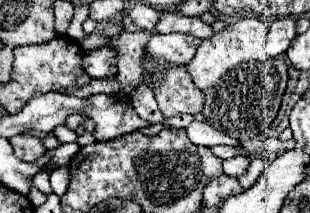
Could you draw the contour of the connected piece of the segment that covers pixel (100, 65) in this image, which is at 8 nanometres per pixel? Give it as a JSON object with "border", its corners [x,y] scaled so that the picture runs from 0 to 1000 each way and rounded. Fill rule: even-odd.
{"border":[[[329,221],[329,230],[284,239],[265,277],[265,315],[290,362],[342,371],[374,352],[374,333],[361,324],[361,286],[368,286],[368,239],[348,221]]]}

